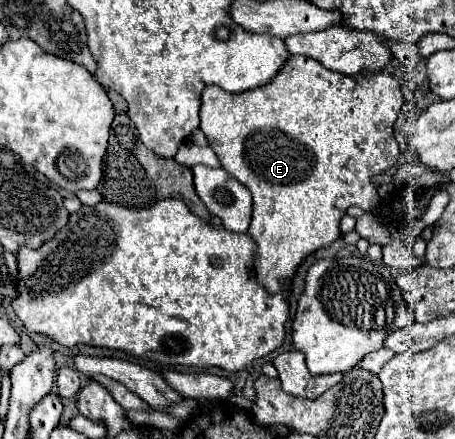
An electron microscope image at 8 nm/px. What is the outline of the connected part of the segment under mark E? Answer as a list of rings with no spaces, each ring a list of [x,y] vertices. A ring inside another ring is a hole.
[[[290,57],[280,75],[258,89],[228,93],[218,85],[202,91],[200,119],[210,147],[216,151],[222,167],[236,177],[254,197],[254,211],[248,233],[258,245],[256,277],[270,291],[280,291],[284,279],[290,279],[304,257],[320,247],[328,247],[340,237],[340,219],[352,205],[372,211],[380,201],[374,177],[392,169],[400,159],[398,143],[392,135],[394,121],[402,107],[398,83],[386,75],[374,77],[344,75],[326,69],[310,57]]]

